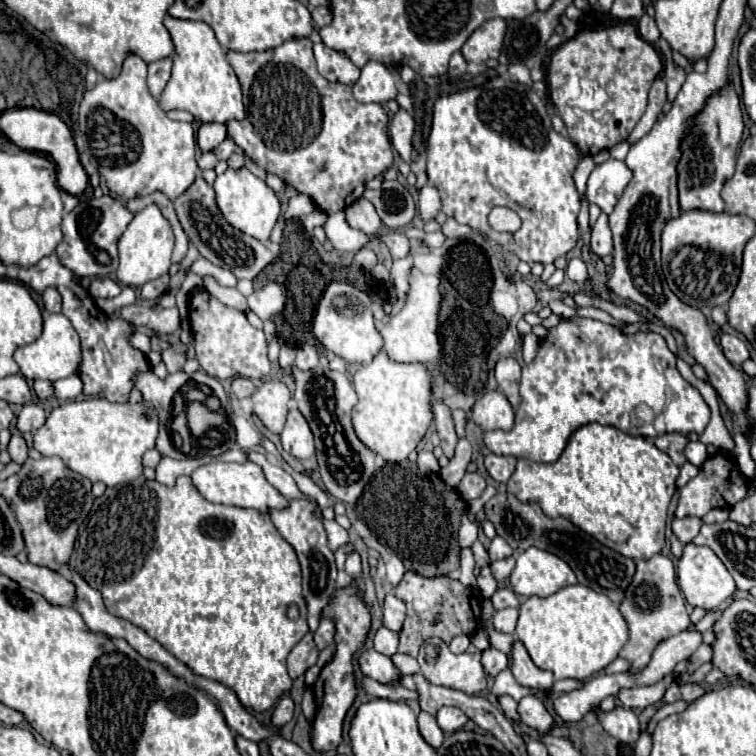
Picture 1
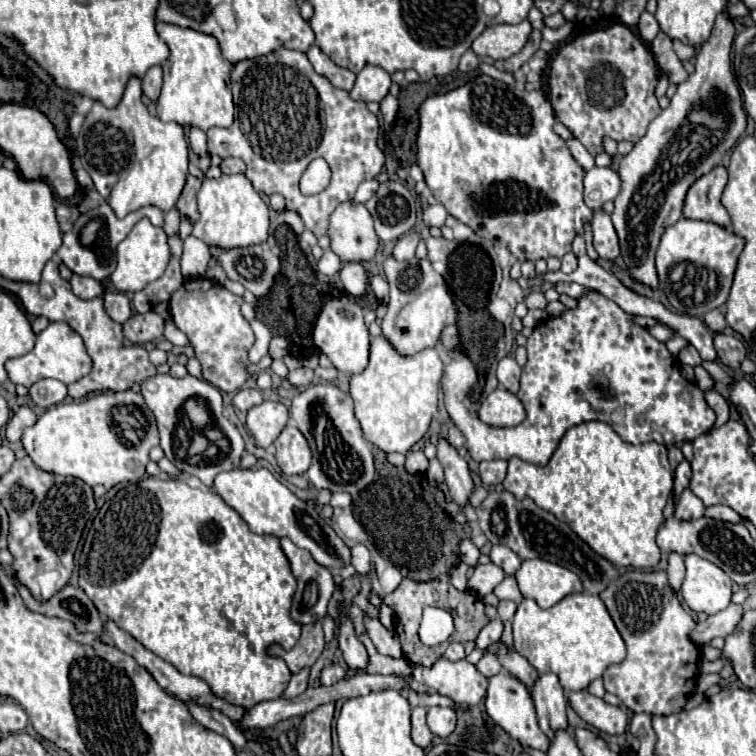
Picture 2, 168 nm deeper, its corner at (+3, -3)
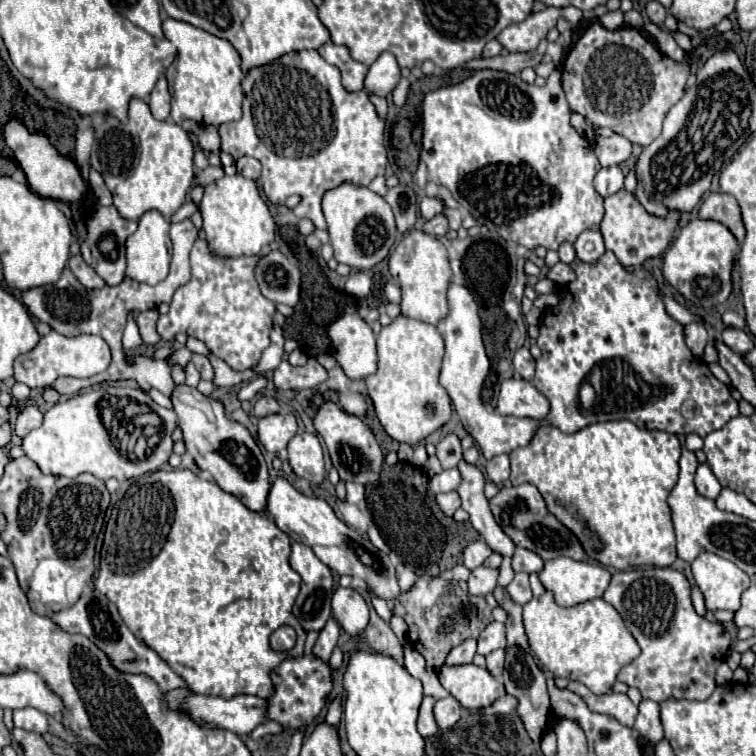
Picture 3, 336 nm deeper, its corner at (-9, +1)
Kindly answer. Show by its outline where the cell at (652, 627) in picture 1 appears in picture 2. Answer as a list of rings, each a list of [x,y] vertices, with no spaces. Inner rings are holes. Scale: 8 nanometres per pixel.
[[[628,570],[614,580],[600,598],[628,648],[628,656],[620,664],[608,666],[602,676],[606,692],[616,694],[634,714],[680,712],[698,678],[700,648],[688,640],[688,632],[696,622],[678,602],[676,592],[668,584],[666,572]]]

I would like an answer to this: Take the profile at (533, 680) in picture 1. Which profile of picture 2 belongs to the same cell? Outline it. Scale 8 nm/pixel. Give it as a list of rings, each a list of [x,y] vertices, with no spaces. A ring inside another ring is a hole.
[[[540,674],[528,688],[534,700],[538,724],[552,738],[556,728],[566,728],[566,698],[556,674]]]

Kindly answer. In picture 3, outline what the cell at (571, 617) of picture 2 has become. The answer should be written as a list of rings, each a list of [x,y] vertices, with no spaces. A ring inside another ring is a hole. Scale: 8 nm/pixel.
[[[544,592],[524,606],[522,618],[530,650],[540,664],[558,678],[582,682],[594,694],[606,694],[612,690],[620,668],[640,654],[640,646],[632,640],[632,634],[624,626],[624,620],[620,620],[616,608],[602,598],[562,608],[554,602],[552,592]]]

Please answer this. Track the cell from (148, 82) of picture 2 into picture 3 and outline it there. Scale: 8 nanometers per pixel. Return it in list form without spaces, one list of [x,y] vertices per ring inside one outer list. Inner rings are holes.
[[[164,76],[156,82],[156,86],[150,94],[148,106],[150,106],[156,120],[168,120],[170,118],[170,92],[168,92],[168,84],[166,84]]]

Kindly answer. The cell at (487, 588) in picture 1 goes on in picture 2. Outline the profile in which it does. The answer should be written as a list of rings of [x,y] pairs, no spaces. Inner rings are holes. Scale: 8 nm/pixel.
[[[506,576],[506,578],[494,588],[494,594],[496,594],[498,600],[516,600],[516,602],[524,600],[522,594],[520,594],[520,590],[516,588],[514,576]]]

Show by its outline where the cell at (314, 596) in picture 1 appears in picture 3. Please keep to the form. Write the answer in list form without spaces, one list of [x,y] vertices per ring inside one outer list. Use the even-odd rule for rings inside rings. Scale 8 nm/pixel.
[[[292,544],[290,566],[302,578],[302,588],[294,602],[292,614],[306,632],[318,632],[320,628],[324,628],[326,620],[332,614],[332,572],[326,564],[316,560],[316,554],[304,544]]]

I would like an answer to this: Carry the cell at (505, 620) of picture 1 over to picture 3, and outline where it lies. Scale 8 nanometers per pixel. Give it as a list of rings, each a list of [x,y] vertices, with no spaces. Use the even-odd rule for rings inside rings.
[[[500,622],[488,624],[478,636],[478,654],[482,656],[488,656],[492,650],[504,648],[504,646],[506,646],[506,636],[504,636],[504,624]]]

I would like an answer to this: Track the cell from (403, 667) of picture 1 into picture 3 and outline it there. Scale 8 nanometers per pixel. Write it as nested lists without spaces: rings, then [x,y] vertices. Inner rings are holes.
[[[337,696],[331,700],[328,705],[326,721],[328,724],[338,729],[340,725],[340,720],[343,712],[343,707],[341,706],[340,697]]]

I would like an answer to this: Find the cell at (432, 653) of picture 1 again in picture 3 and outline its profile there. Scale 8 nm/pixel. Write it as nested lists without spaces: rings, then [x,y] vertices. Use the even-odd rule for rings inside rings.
[[[476,664],[442,666],[438,672],[440,684],[462,704],[466,710],[480,710],[494,704],[498,694],[498,680]]]

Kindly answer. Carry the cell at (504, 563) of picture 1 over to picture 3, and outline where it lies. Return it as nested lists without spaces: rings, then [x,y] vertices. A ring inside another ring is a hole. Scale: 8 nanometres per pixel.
[[[478,566],[470,572],[468,594],[470,596],[486,596],[492,592],[492,588],[496,588],[496,580],[498,580],[498,570]]]

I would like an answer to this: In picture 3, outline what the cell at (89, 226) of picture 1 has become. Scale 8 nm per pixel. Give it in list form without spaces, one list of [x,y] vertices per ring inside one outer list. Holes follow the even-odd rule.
[[[98,206],[94,216],[88,220],[88,236],[82,244],[82,258],[88,266],[92,266],[108,286],[118,286],[124,280],[124,270],[126,270],[126,248],[124,242],[126,238],[136,232],[138,222],[134,220],[124,220],[114,206]]]

